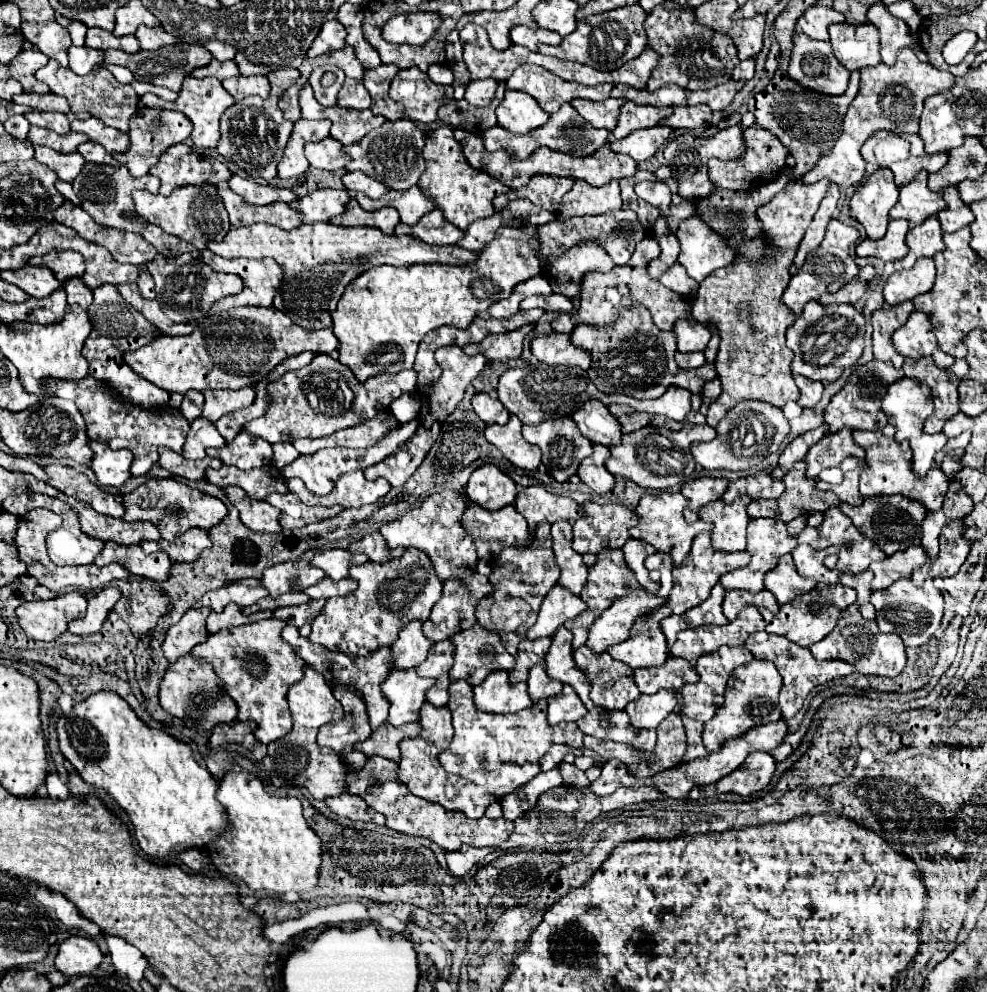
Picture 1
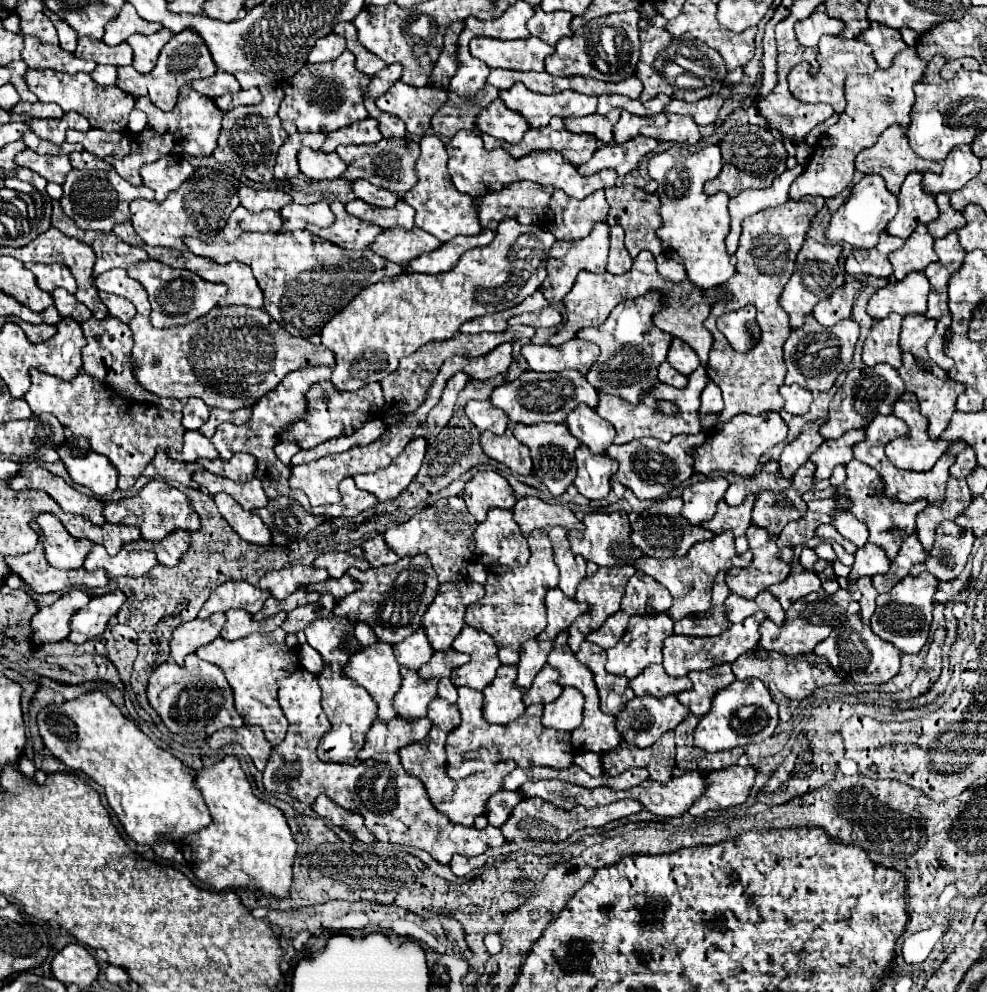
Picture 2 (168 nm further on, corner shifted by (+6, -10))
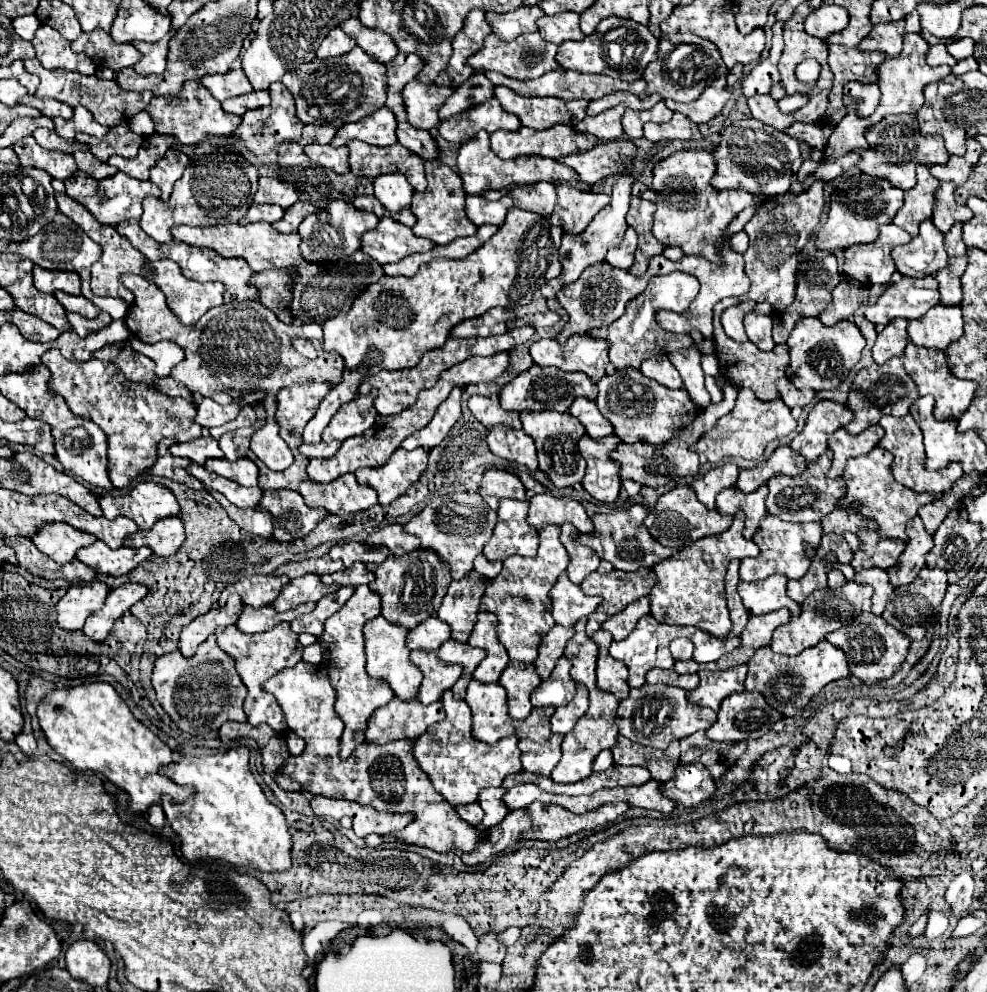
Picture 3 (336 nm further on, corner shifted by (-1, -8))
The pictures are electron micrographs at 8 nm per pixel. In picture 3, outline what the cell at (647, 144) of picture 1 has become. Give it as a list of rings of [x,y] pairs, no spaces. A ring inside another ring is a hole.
[[[617,139],[597,143],[585,153],[571,153],[569,157],[559,157],[559,161],[563,165],[569,165],[577,173],[579,181],[597,183],[599,179],[629,169],[635,153],[637,147],[629,139]]]

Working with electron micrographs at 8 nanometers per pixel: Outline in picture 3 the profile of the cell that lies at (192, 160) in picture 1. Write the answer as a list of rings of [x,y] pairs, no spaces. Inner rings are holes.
[[[169,149],[159,163],[151,169],[149,181],[155,183],[161,189],[161,201],[169,201],[173,183],[183,175],[185,167],[189,163],[189,157],[177,149]]]

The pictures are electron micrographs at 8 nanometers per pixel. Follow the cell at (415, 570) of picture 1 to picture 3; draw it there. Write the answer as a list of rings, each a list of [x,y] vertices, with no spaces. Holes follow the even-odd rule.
[[[417,549],[401,557],[389,555],[383,563],[379,565],[373,563],[367,567],[375,575],[375,581],[369,583],[369,587],[381,595],[385,619],[391,623],[403,625],[407,629],[413,629],[423,619],[437,613],[441,599],[445,597],[447,587],[451,583],[447,563],[437,553],[433,553],[433,549]]]

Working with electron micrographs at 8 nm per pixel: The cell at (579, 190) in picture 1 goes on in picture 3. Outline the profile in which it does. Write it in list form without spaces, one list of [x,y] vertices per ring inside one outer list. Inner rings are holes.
[[[557,185],[557,205],[551,215],[551,223],[563,227],[565,233],[581,233],[589,221],[609,205],[611,197],[605,193],[583,193],[567,185]]]

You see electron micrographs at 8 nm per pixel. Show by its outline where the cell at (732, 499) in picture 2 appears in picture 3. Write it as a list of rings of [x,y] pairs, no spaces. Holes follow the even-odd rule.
[[[781,445],[773,451],[773,455],[770,456],[765,463],[761,463],[765,467],[765,475],[767,479],[775,473],[783,473],[783,475],[791,475],[795,477],[797,473],[801,473],[807,465],[805,465],[805,459],[799,455],[799,453],[793,453],[793,449],[789,449],[787,445]]]

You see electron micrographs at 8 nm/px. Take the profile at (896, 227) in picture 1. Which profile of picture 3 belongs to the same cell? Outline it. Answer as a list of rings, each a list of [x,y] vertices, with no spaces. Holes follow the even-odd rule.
[[[893,223],[881,225],[877,241],[845,249],[843,273],[855,281],[861,281],[863,285],[887,285],[891,283],[891,277],[897,271],[891,259],[891,249],[909,241],[911,235],[905,229]]]

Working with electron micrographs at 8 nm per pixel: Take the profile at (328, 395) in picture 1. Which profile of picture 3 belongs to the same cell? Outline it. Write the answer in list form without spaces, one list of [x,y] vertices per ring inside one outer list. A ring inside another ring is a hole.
[[[371,389],[367,395],[357,395],[349,403],[341,405],[339,411],[333,415],[331,423],[323,431],[323,441],[345,441],[347,437],[365,433],[377,419],[377,411],[373,407],[373,401],[377,397],[377,391]]]

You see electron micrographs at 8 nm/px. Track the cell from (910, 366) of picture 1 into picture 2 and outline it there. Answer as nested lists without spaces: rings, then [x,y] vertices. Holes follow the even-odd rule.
[[[902,353],[902,367],[898,369],[898,373],[900,373],[900,377],[902,377],[904,385],[906,385],[906,391],[914,393],[918,397],[918,401],[920,401],[920,411],[928,419],[928,435],[932,439],[938,439],[940,433],[950,423],[952,413],[956,411],[954,403],[956,403],[956,397],[964,391],[962,383],[952,381],[952,379],[938,379],[934,373],[920,369],[918,363],[914,361],[914,357],[910,353]]]

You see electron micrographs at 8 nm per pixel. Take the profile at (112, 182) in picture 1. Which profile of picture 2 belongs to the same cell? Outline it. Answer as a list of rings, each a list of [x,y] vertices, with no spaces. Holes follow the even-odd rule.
[[[72,169],[66,177],[66,183],[62,185],[64,197],[60,201],[62,209],[70,219],[76,221],[76,225],[82,231],[104,231],[110,233],[114,225],[130,221],[128,205],[130,201],[142,197],[142,199],[154,199],[154,191],[146,185],[134,187],[128,181],[124,181],[114,169],[112,171],[88,171],[88,169]]]

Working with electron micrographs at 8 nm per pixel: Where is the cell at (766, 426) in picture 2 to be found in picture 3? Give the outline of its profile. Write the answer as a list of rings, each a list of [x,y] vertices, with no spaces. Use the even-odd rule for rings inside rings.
[[[739,389],[739,397],[733,411],[721,417],[715,423],[715,427],[699,439],[699,443],[695,445],[695,451],[705,453],[705,457],[711,463],[721,463],[723,459],[729,459],[729,457],[759,459],[771,439],[783,437],[795,431],[795,427],[797,427],[797,421],[791,417],[791,409],[781,399],[773,399],[765,403],[765,401],[757,401],[751,389]]]

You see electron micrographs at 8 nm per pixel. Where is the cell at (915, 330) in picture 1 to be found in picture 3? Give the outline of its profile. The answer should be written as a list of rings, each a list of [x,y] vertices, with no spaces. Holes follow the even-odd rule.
[[[937,305],[929,309],[925,317],[909,321],[907,331],[909,331],[909,339],[919,347],[947,349],[953,341],[957,341],[963,335],[961,307]]]

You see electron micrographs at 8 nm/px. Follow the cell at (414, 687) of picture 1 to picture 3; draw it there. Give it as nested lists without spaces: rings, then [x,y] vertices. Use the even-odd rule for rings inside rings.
[[[411,653],[411,661],[423,671],[423,683],[417,693],[423,705],[441,699],[445,689],[451,689],[461,675],[461,665],[445,665],[435,653]]]

